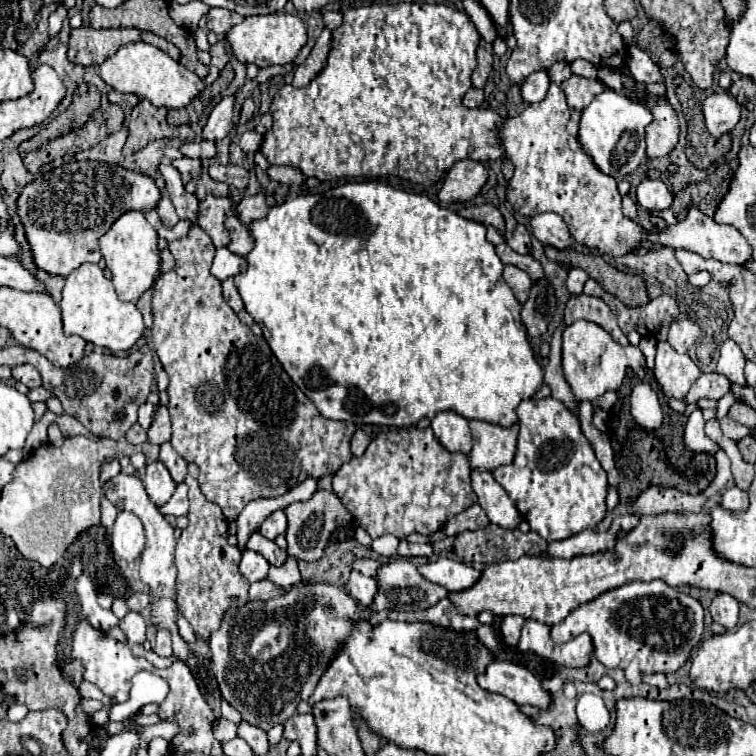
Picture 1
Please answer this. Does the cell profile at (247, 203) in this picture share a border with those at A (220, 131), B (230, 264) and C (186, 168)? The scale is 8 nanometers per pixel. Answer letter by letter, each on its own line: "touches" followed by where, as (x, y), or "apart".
A: apart
B: apart
C: apart

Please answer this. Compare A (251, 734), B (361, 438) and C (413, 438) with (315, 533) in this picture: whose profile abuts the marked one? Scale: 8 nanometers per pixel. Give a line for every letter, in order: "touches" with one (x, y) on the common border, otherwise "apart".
A: apart
B: apart
C: touches (343, 503)

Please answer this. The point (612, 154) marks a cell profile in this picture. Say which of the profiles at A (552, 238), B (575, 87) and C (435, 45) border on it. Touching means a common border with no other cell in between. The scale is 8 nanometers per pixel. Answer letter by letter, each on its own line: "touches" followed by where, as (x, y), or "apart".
A: apart
B: touches (593, 99)
C: touches (594, 162)

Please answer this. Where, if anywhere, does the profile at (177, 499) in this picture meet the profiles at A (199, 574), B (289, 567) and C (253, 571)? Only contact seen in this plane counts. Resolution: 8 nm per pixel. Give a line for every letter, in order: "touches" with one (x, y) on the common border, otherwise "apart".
A: touches (187, 497)
B: apart
C: apart

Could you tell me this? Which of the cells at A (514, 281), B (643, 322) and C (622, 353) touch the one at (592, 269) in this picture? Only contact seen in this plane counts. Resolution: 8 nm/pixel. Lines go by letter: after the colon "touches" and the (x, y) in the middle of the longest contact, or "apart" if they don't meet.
A: apart
B: touches (616, 296)
C: apart

